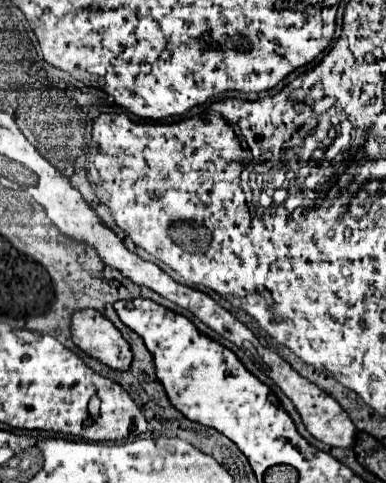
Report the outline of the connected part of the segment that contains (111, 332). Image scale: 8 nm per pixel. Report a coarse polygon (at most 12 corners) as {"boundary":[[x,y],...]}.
{"boundary":[[94,309],[72,315],[72,339],[86,355],[126,371],[132,351]]}

